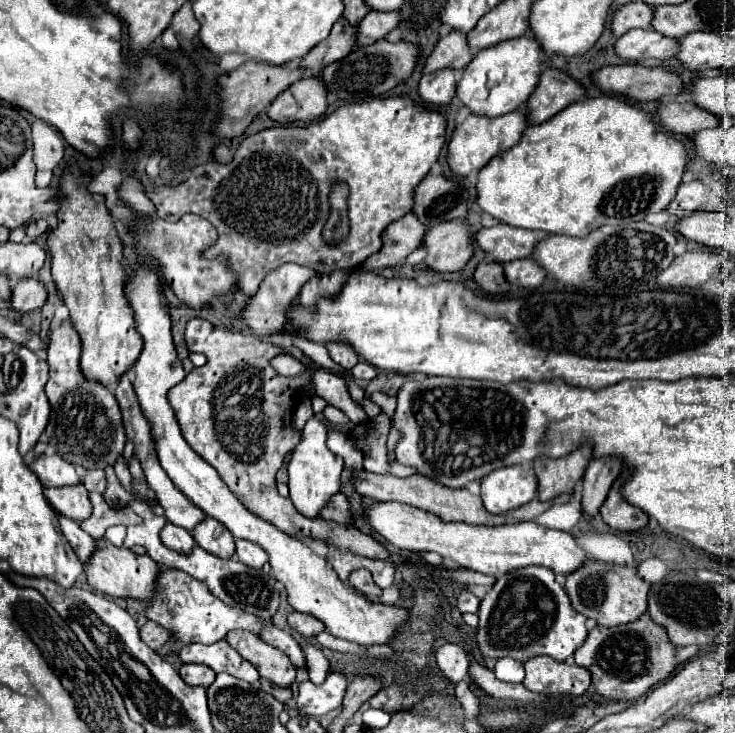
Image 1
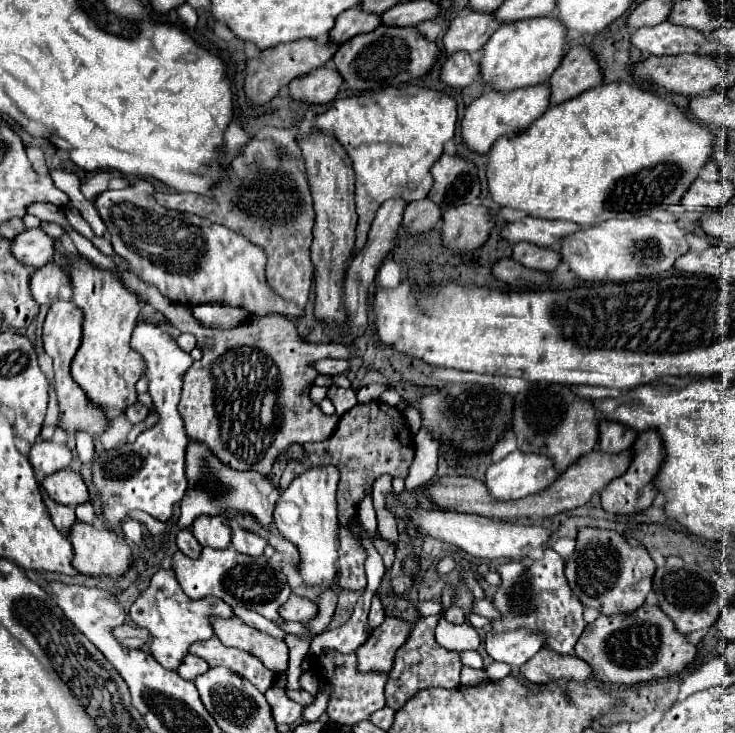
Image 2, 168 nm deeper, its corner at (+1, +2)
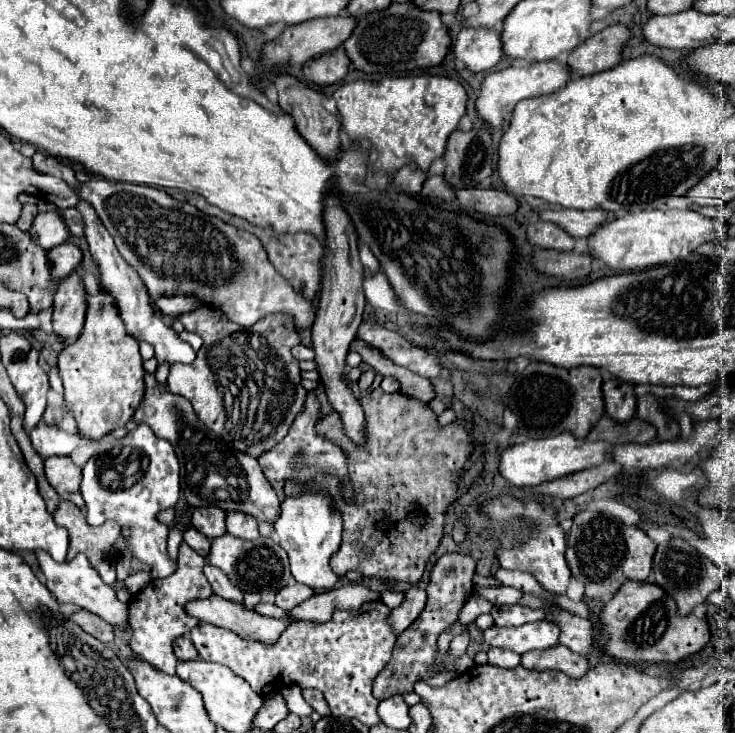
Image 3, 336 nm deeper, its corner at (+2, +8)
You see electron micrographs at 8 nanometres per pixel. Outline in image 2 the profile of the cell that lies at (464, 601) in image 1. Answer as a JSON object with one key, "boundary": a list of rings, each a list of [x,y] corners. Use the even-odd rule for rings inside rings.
{"boundary":[[[477,599],[477,601],[473,603],[473,613],[483,615],[483,617],[489,617],[489,619],[495,619],[495,617],[499,615],[489,599]]]}

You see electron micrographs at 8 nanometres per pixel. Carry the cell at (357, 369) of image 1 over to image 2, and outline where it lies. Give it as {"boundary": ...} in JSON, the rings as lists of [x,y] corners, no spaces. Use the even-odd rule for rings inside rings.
{"boundary":[[[323,359],[313,365],[321,375],[341,375],[349,371],[351,363],[347,359]]]}

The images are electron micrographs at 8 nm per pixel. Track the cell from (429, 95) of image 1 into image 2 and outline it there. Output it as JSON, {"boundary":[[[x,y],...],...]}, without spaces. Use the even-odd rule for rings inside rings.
{"boundary":[[[455,53],[447,57],[447,61],[441,67],[441,83],[447,87],[467,87],[479,77],[479,65],[473,55],[469,53]]]}

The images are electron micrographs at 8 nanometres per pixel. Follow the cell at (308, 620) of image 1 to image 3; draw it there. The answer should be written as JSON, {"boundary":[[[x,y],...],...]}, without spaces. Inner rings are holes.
{"boundary":[[[290,583],[286,587],[282,587],[276,593],[276,605],[282,607],[284,611],[294,609],[296,605],[300,605],[302,601],[310,599],[314,595],[314,591],[308,585],[300,585],[300,583]]]}

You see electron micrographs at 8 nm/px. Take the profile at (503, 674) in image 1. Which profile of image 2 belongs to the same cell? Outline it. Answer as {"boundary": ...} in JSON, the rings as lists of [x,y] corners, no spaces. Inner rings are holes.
{"boundary":[[[527,629],[505,631],[499,635],[487,633],[485,647],[487,647],[487,653],[495,661],[507,663],[513,667],[521,667],[543,647],[543,637],[539,633],[531,633]]]}

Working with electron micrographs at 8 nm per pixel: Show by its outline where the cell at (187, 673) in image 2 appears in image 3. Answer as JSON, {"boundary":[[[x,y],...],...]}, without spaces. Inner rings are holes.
{"boundary":[[[182,635],[182,637],[178,637],[174,641],[174,653],[176,653],[176,657],[180,661],[190,661],[190,659],[196,659],[198,657],[198,651],[192,645],[192,641],[190,641],[188,635]]]}

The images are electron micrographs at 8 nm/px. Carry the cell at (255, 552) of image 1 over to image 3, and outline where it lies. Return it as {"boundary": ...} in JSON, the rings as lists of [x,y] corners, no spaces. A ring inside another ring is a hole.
{"boundary":[[[226,513],[226,531],[234,537],[240,539],[256,539],[258,533],[258,521],[252,519],[252,515],[244,515],[244,513]]]}

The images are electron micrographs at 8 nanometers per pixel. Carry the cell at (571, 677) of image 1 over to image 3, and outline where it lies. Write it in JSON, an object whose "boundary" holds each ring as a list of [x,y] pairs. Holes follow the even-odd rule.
{"boundary":[[[564,645],[550,647],[544,651],[528,651],[522,655],[522,667],[524,669],[534,669],[534,671],[548,671],[556,669],[566,673],[572,679],[582,677],[588,671],[588,661],[586,657],[570,651]]]}

